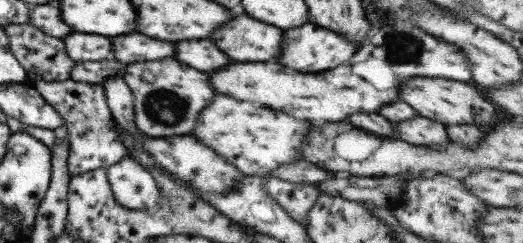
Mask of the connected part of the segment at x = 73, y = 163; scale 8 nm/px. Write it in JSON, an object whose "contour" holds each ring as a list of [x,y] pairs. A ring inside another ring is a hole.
{"contour":[[[72,80],[60,82],[35,81],[31,84],[64,118],[68,128],[69,152],[67,168],[71,178],[86,172],[107,171],[109,166],[129,157],[128,148],[112,127],[113,116],[101,83],[80,83]]]}

